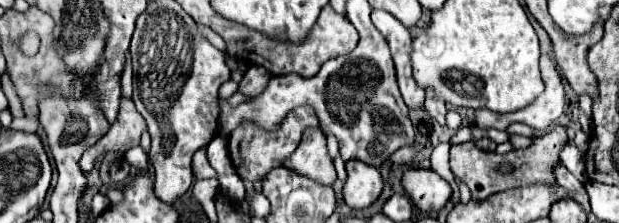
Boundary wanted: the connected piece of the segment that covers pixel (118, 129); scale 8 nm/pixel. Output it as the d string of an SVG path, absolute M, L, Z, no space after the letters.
M122 97L122 105L120 105L120 117L117 117L114 124L111 125L110 131L98 141L94 143L80 159L80 169L84 173L90 173L96 159L102 153L108 151L126 151L134 145L140 145L140 135L146 129L146 121L142 119L142 115L136 111L134 103L130 99Z

